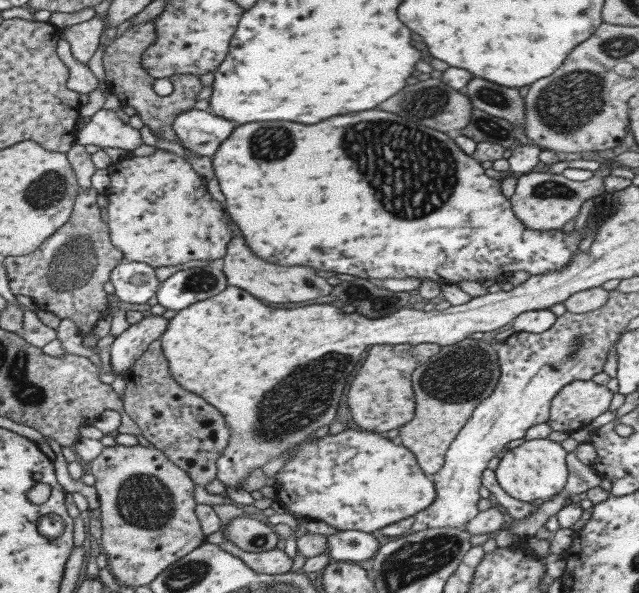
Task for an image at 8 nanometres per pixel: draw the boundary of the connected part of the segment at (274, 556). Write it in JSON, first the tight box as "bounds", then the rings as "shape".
{"bounds":[219,539,292,575],"shape":[[[223,539],[219,547],[240,559],[254,573],[260,575],[282,575],[292,568],[292,561],[288,555],[282,550],[282,546],[277,546],[268,551],[260,553],[250,553],[250,551],[242,551],[238,549],[229,539]]]}

